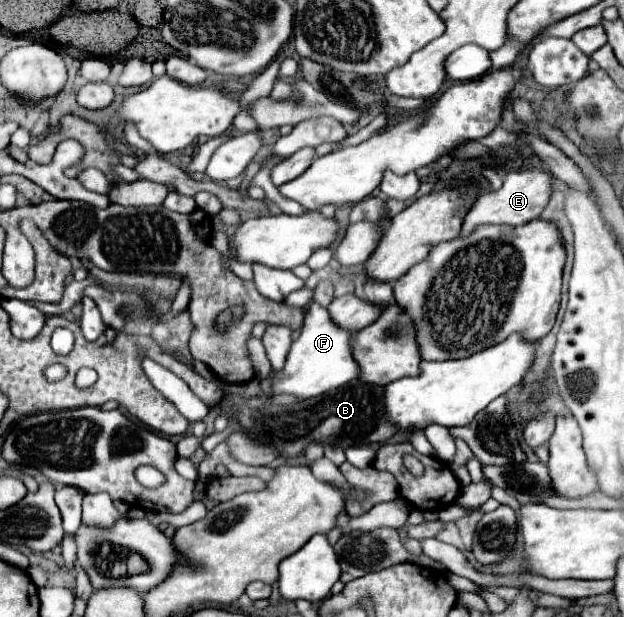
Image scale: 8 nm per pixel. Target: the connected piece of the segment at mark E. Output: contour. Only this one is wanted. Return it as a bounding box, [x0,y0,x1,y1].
[460,170,552,236]

